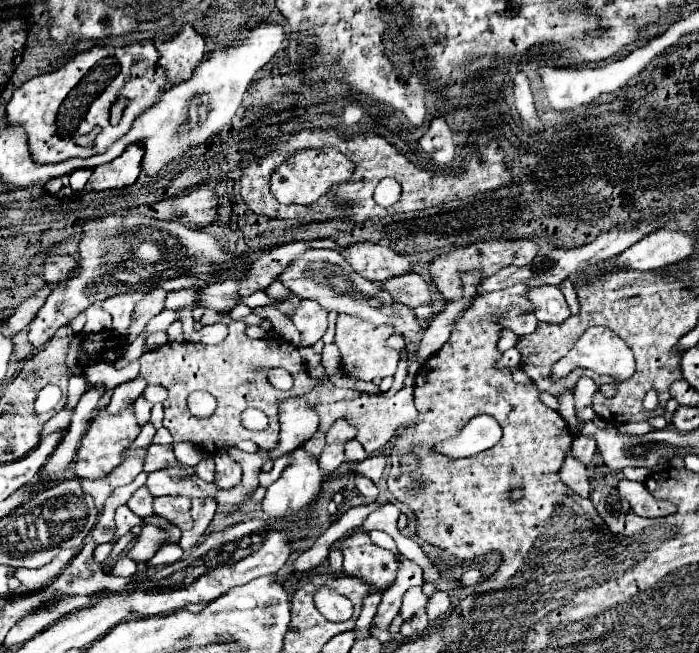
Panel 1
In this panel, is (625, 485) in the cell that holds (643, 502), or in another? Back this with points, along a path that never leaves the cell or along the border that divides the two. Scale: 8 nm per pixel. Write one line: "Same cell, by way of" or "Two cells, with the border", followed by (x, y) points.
Same cell, by way of (635, 493)

